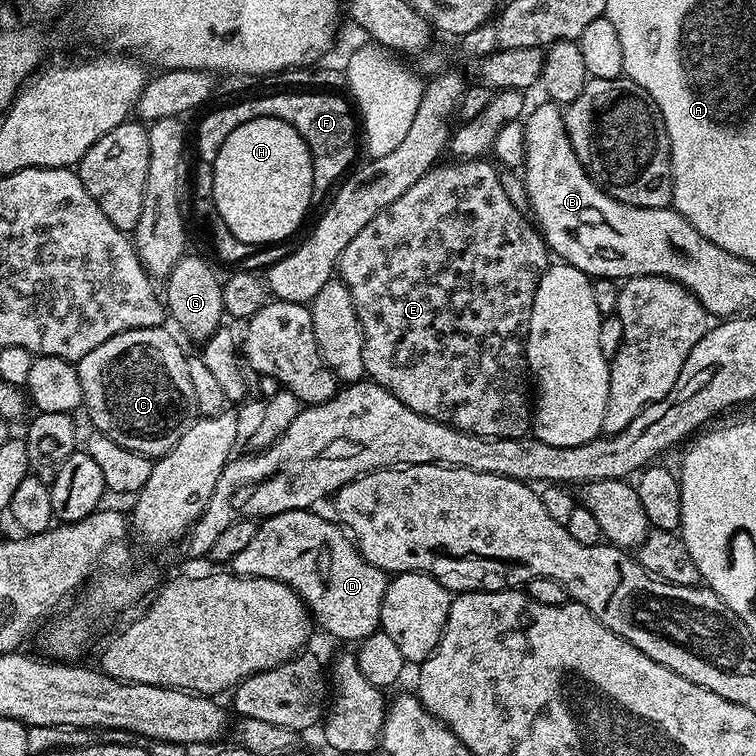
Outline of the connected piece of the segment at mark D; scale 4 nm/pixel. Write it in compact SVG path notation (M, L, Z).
M299 508L263 517L254 538L238 550L230 568L238 576L270 578L290 586L304 600L319 631L329 632L336 640L359 642L380 628L382 598L390 576L362 558L360 549L335 519L327 520L318 513Z

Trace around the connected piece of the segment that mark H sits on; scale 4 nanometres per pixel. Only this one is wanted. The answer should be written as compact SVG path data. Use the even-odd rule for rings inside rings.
M255 118L233 130L212 165L212 201L230 234L253 246L276 244L280 236L294 235L314 197L312 166L302 134L278 118Z

